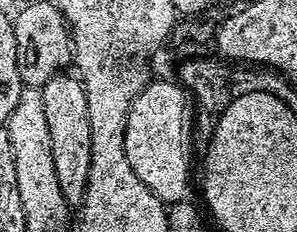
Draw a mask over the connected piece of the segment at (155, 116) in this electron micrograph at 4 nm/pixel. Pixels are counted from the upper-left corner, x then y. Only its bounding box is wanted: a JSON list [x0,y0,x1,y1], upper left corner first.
[126,79,194,202]

